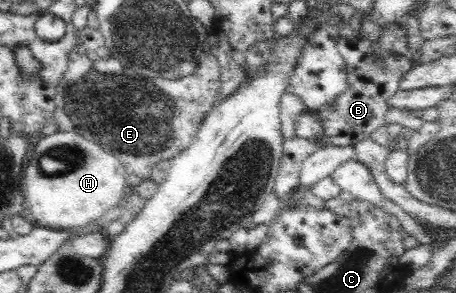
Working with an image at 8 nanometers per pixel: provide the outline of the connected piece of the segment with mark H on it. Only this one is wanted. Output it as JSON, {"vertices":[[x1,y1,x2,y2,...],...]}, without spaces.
{"vertices":[[56,131,43,136,35,145,23,179,25,215,28,218,33,217,30,220,35,227,52,231,83,228,97,221,108,210,118,207,126,187,125,166,101,146,70,131]]}

